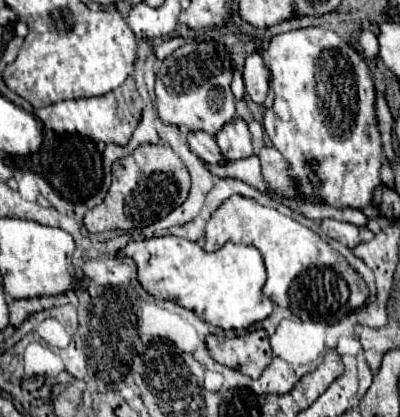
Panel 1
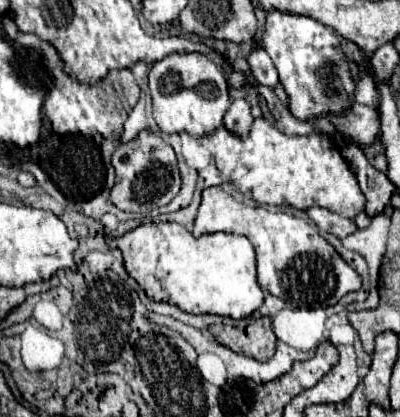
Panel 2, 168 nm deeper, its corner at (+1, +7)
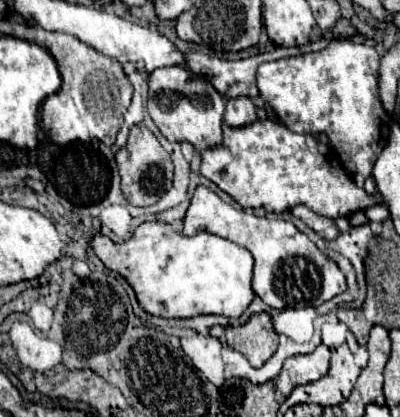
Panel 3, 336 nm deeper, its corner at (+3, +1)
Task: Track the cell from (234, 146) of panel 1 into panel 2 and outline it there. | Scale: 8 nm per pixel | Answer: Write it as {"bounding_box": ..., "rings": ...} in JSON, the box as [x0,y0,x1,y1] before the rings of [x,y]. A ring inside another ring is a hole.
{"bounding_box":[224,98,252,136],"rings":[[[238,98],[230,104],[228,112],[224,114],[224,126],[230,128],[230,132],[238,134],[238,136],[246,136],[246,132],[250,132],[250,124],[252,124],[252,114],[250,114],[250,104],[244,98]]]}

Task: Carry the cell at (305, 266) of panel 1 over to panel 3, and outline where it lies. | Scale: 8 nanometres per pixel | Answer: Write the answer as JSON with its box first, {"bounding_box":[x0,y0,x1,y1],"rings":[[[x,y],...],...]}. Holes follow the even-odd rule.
{"bounding_box":[184,186,348,308],"rings":[[[198,186],[184,218],[184,234],[194,236],[204,230],[246,246],[252,252],[256,260],[252,290],[272,308],[316,308],[348,290],[346,276],[338,264],[324,256],[318,246],[292,222],[265,212],[263,208],[238,209],[226,204],[210,188]]]}

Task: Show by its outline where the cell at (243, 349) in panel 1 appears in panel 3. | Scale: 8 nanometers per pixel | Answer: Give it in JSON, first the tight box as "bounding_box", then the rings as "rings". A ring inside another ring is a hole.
{"bounding_box":[220,312,278,368],"rings":[[[266,312],[252,314],[244,326],[222,328],[220,340],[244,354],[254,368],[260,368],[268,358],[272,358],[278,346],[278,334],[274,332],[272,320]]]}

